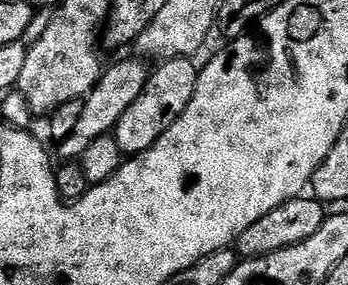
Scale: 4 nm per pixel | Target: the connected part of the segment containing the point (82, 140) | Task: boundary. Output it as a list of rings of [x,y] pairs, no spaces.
[[[121,60],[110,68],[108,65],[102,71],[97,85],[84,97],[83,114],[79,114],[75,130],[71,130],[71,134],[67,134],[67,138],[56,145],[62,161],[76,161],[83,154],[83,150],[87,150],[87,146],[95,142],[95,138],[103,138],[116,129],[119,118],[123,118],[123,114],[127,114],[128,108],[131,107],[131,102],[135,102],[135,98],[143,94],[145,83],[149,80],[150,65],[145,65],[146,61],[141,60]]]

